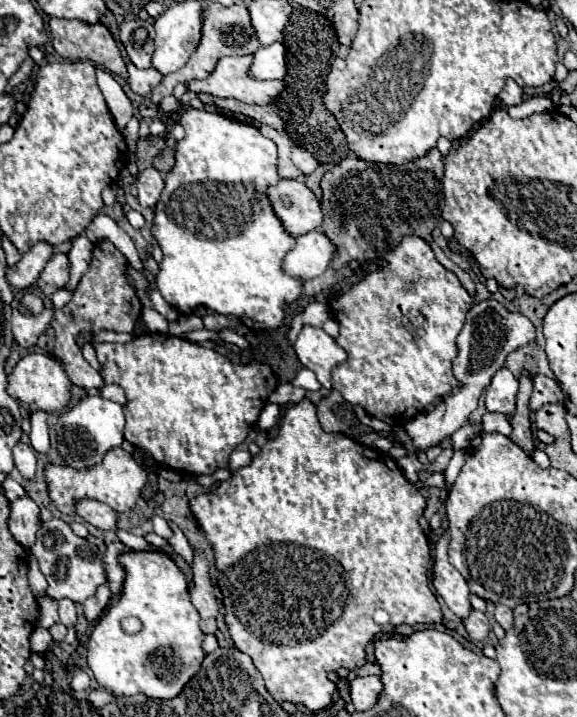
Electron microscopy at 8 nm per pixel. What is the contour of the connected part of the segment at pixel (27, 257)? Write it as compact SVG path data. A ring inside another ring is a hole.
M37 242L23 254L23 258L7 270L7 282L15 288L29 288L53 256L53 246L49 242Z

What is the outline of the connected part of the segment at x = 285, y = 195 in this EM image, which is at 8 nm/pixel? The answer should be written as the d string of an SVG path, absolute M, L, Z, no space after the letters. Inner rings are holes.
M281 180L269 188L269 200L291 236L301 236L323 222L323 212L317 196L303 180Z

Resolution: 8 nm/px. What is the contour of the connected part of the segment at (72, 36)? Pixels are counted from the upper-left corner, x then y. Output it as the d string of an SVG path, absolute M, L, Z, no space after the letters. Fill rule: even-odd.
M49 18L49 28L53 36L53 46L59 56L69 58L69 60L91 60L95 64L101 64L109 68L111 72L119 74L121 78L127 80L127 68L121 58L121 52L111 36L111 32L103 24L83 24L79 20L61 20L61 18Z

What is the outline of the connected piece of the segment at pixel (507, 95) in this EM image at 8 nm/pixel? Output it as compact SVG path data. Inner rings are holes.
M509 78L507 84L505 84L505 88L499 92L499 100L505 106L517 106L519 102L523 102L523 90L521 90L521 86L513 78Z

